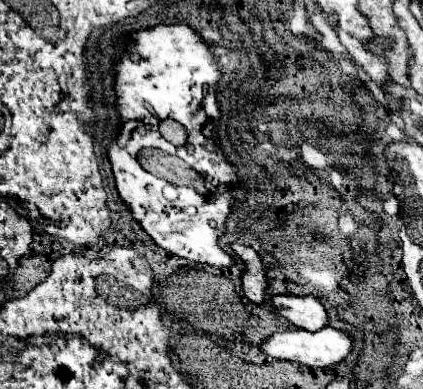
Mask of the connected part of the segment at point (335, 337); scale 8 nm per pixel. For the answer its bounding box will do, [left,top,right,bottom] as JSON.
[259,326,353,368]

